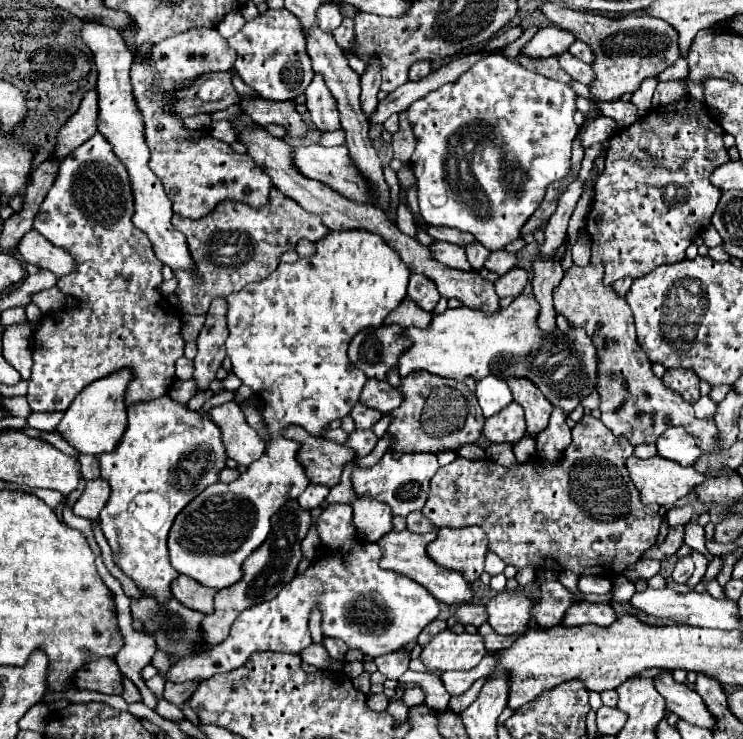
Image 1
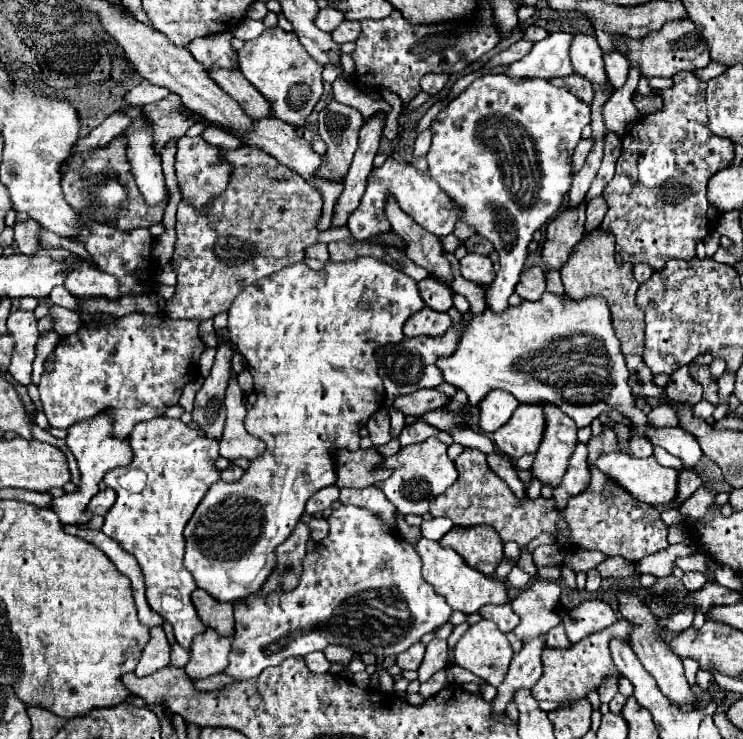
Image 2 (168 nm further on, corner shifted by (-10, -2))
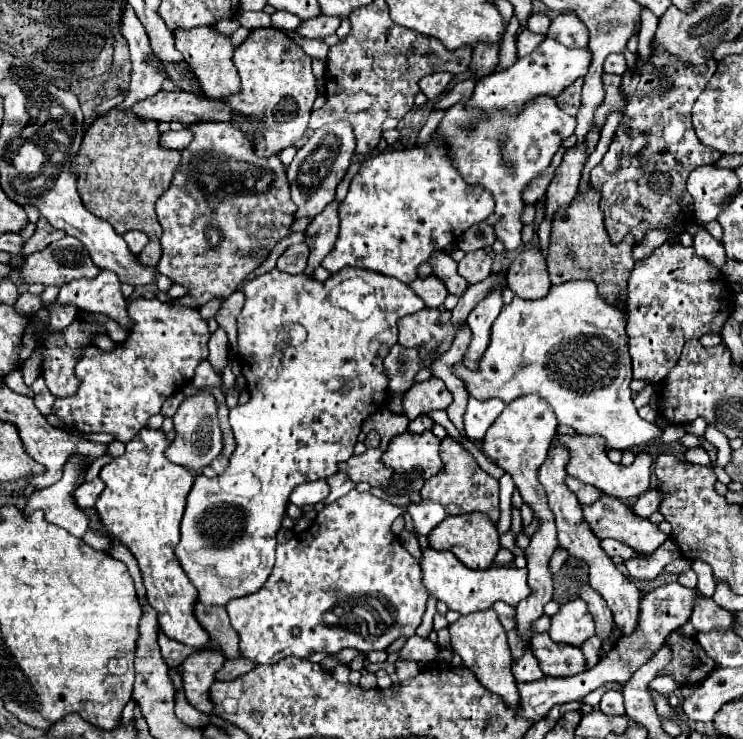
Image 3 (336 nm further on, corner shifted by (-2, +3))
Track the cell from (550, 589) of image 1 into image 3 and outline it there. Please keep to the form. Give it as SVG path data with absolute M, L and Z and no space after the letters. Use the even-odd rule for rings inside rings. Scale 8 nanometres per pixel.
M548 632L534 634L532 652L540 662L540 670L548 676L572 676L584 672L586 660L580 648L552 642Z

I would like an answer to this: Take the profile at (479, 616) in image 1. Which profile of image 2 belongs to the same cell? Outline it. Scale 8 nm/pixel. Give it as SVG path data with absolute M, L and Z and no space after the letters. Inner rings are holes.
M488 605L480 609L480 615L494 621L502 633L510 633L520 623L520 617L512 611L510 605Z

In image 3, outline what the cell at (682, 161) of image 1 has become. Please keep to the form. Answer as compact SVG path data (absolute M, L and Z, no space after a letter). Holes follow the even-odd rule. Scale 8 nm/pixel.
M652 52L648 62L638 60L634 74L624 74L622 84L628 90L624 118L602 162L590 172L590 184L600 194L604 226L612 242L620 242L630 234L640 244L646 232L666 230L670 236L668 242L674 244L694 222L694 216L682 208L686 180L694 168L710 162L716 164L722 154L716 148L700 144L690 112L714 76L716 66L712 58L702 66L692 66L676 62L670 54Z

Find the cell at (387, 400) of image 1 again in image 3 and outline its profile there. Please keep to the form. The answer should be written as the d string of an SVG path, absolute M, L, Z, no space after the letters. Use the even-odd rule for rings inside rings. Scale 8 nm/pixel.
M430 378L404 392L402 408L411 422L420 414L428 414L432 410L446 410L450 402L452 394L444 386L444 382L440 378Z

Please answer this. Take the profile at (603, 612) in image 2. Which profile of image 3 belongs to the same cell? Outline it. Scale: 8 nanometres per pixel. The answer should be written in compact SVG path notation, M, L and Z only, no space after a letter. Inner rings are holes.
M582 598L562 604L560 612L552 616L552 626L548 632L554 642L580 646L586 638L594 636L594 622L588 612L588 604Z

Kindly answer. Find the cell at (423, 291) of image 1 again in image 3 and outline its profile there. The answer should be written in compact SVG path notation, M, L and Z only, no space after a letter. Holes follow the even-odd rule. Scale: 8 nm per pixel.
M428 276L428 278L416 278L410 288L424 300L424 304L428 308L438 308L444 298L448 296L448 290L444 286L442 280L438 280L436 276Z

